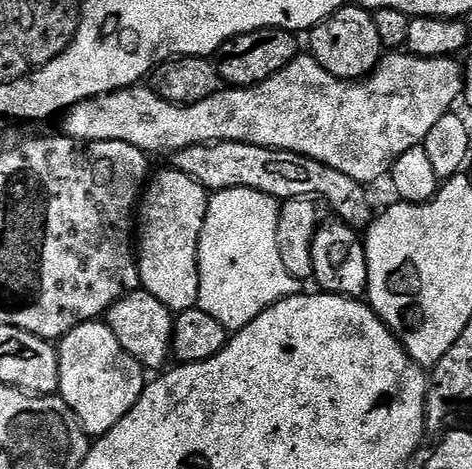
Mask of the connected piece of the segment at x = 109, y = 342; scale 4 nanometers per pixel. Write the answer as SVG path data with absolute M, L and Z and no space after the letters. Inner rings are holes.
M96 320L74 326L68 334L63 335L57 349L62 373L71 374L71 407L80 416L86 415L87 402L109 397L114 386L127 386L128 399L134 400L139 397L139 391L145 385L145 378L142 378L142 374L145 374L144 367L140 366L133 355L123 351L106 321Z

